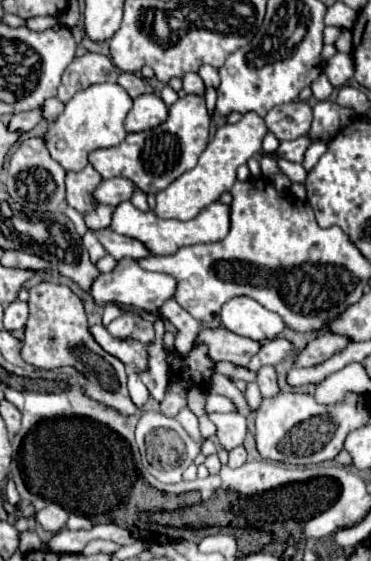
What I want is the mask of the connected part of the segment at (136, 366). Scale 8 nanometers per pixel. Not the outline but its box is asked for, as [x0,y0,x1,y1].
[89,326,147,372]

